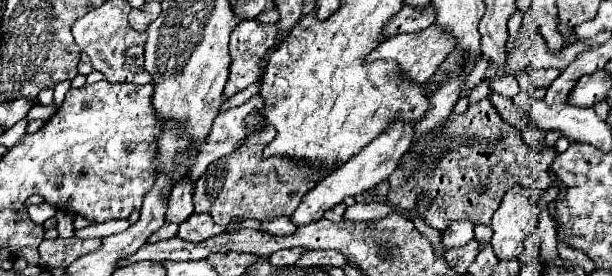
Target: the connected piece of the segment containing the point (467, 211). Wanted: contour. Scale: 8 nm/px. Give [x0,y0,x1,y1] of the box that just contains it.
[388,98,554,230]

